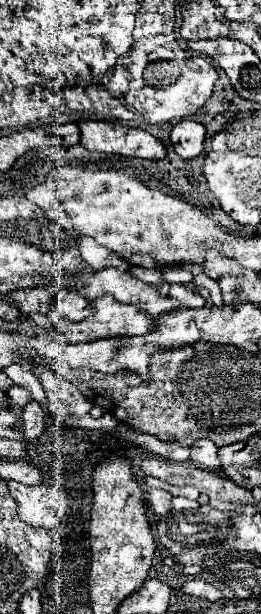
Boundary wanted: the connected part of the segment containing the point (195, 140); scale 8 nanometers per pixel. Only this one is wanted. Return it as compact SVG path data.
M189 118L179 120L171 130L171 144L181 158L199 156L205 146L205 126Z

